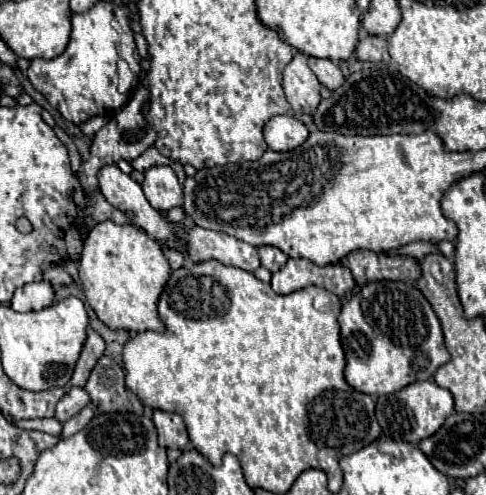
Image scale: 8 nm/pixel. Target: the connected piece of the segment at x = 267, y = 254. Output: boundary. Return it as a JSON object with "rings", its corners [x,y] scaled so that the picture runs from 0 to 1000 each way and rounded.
{"rings":[[[539,495],[539,499],[531,499],[531,511],[535,511],[539,535],[543,535],[556,552],[568,552],[568,547],[593,527],[593,515],[580,511],[572,499],[560,499],[560,495]]]}

